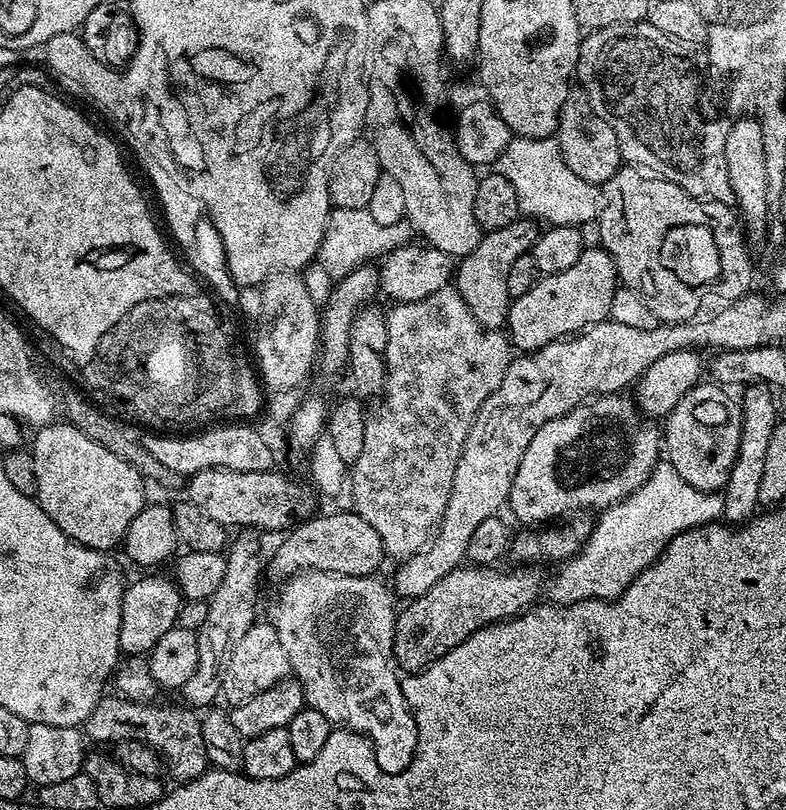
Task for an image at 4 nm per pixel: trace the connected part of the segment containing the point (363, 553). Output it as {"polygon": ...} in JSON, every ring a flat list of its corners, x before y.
{"polygon":[[355,510,347,511,332,512,329,516,316,514,297,523,277,546,276,553,272,556,272,564,270,560,270,568,273,568,280,578,294,576,301,570,351,576,371,576,379,573,380,563,385,563,386,557,382,538,378,538,378,530,374,530,374,526,370,526,370,522,366,522,366,518,359,516]]}

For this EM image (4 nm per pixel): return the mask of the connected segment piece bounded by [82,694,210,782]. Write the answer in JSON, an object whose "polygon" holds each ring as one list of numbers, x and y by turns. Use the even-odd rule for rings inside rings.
{"polygon":[[119,694,101,696,98,706,86,718,82,731,93,745,115,745,121,740,137,740,149,744,161,758,166,772,173,776,173,781,183,782,198,778,209,771,207,744,203,741,201,717,193,709,176,704,160,704,143,700,127,700]]}

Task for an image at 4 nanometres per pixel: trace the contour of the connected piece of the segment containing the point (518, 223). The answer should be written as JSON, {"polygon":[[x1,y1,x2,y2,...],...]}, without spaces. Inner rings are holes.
{"polygon":[[517,218,510,222,510,226,502,226,502,230,484,232,478,246,474,246,474,250,470,250,470,254,459,261,454,272,454,286,458,294,462,294,462,302,466,302,470,314,474,314,483,328,500,330,505,327,510,303,506,290,506,274,510,271,514,258,522,258,531,253,540,233,541,229,535,219]]}

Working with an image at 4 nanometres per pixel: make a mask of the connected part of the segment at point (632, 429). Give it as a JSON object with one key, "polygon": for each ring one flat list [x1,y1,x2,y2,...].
{"polygon":[[618,392,589,398,562,418,546,422,546,426,530,438,530,446,526,446,526,454,522,454,518,462,518,474,514,474,514,482,510,486,507,511,512,511,524,523,521,525,544,526,583,513,580,512,583,508,603,510,622,502,622,498,634,494,638,486,645,484,656,465,661,463,662,432,652,424,655,423,646,422,631,395]]}

